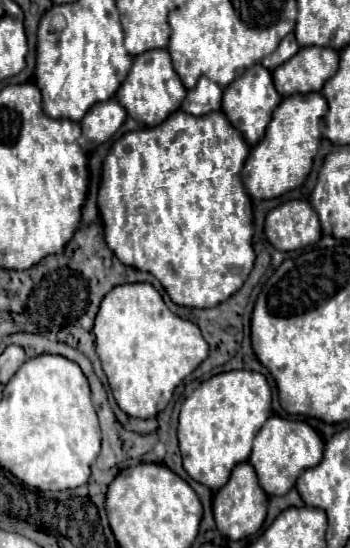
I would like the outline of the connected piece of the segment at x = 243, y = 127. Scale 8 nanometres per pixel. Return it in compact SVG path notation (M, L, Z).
M256 64L256 66L250 66L240 78L236 78L232 84L224 88L222 112L228 116L232 126L236 126L244 134L246 142L250 146L256 146L256 142L264 138L264 130L268 128L268 122L272 120L272 114L280 104L280 100L282 100L280 94L272 86L272 74L262 64Z

